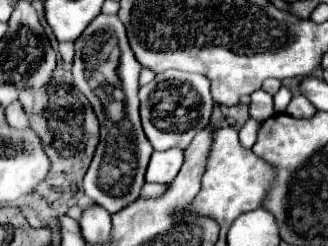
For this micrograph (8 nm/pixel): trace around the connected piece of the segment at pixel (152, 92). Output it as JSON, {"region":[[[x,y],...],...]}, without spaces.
{"region":[[[163,71],[155,75],[149,85],[139,89],[141,99],[141,121],[147,139],[155,151],[167,151],[171,147],[187,149],[189,141],[209,125],[213,97],[209,91],[209,81],[197,73],[183,71]]]}

